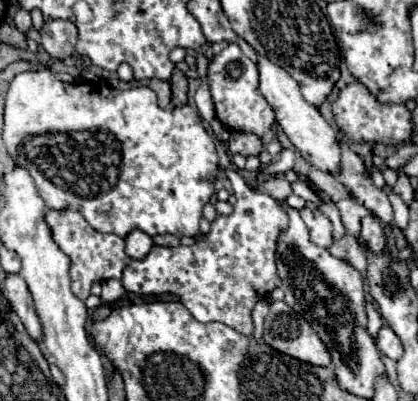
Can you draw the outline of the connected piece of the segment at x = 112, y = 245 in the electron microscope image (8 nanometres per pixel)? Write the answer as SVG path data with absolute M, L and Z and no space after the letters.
M48 210L46 222L52 230L52 236L60 250L70 256L72 268L70 268L70 280L72 280L72 292L76 298L86 300L90 296L90 288L94 282L110 280L110 278L122 278L122 270L132 262L132 258L124 252L124 240L116 234L100 234L96 232L78 210Z

